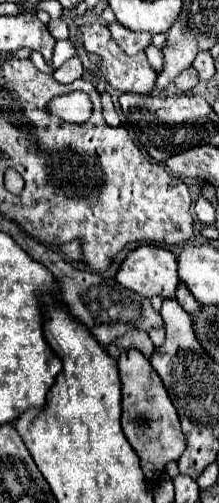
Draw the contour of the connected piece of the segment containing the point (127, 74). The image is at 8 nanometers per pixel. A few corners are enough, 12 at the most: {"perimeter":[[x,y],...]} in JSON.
{"perimeter":[[106,24],[80,28],[80,44],[102,58],[120,92],[150,94],[156,72],[146,54],[128,56]]}

